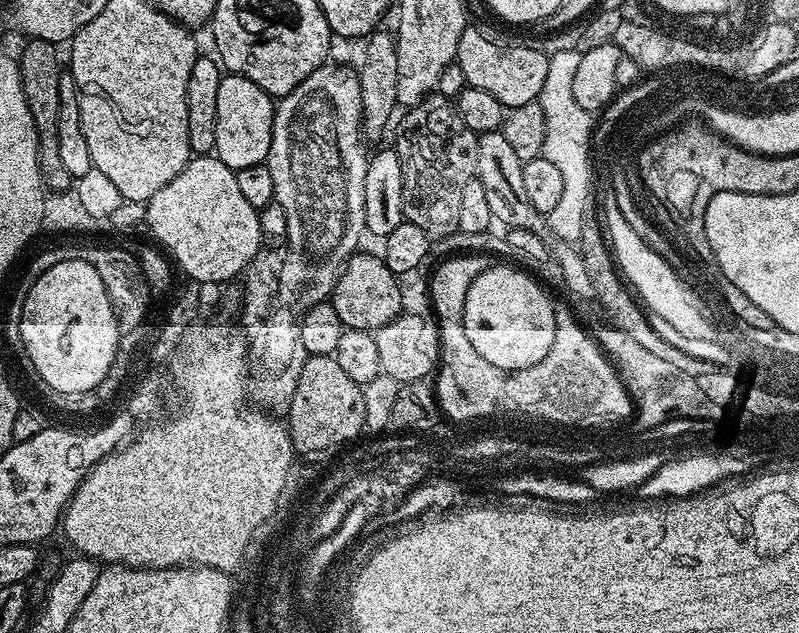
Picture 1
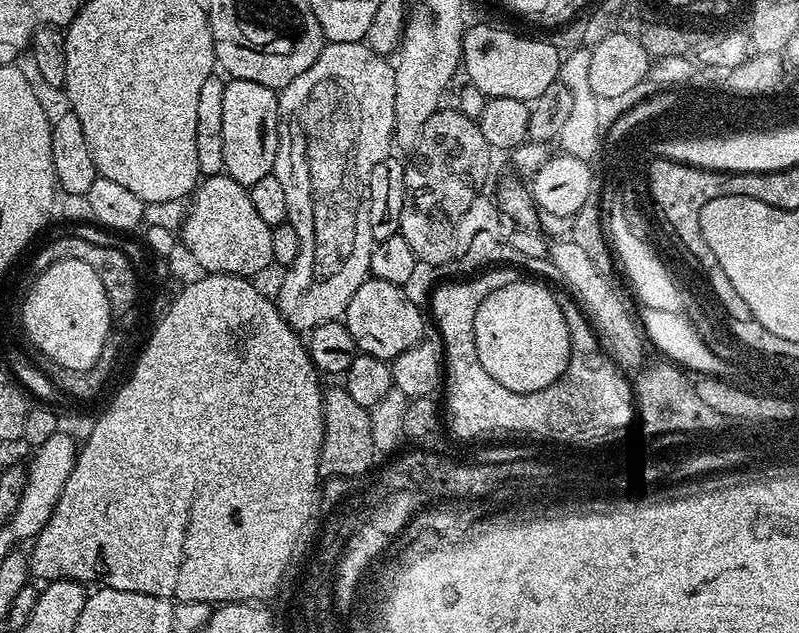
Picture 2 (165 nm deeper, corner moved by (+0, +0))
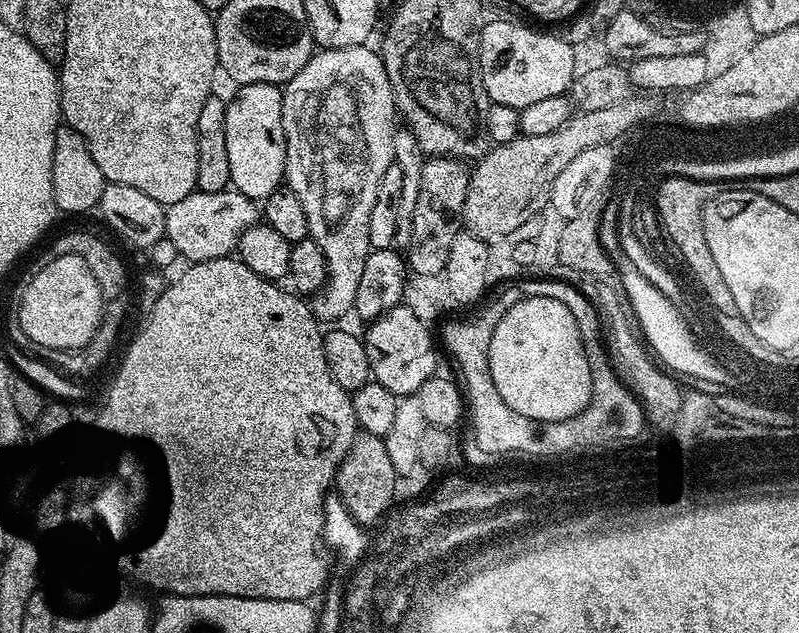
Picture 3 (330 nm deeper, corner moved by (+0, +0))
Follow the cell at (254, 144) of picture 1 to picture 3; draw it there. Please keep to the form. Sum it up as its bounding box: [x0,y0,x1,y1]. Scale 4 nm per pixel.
[226,84,286,202]

